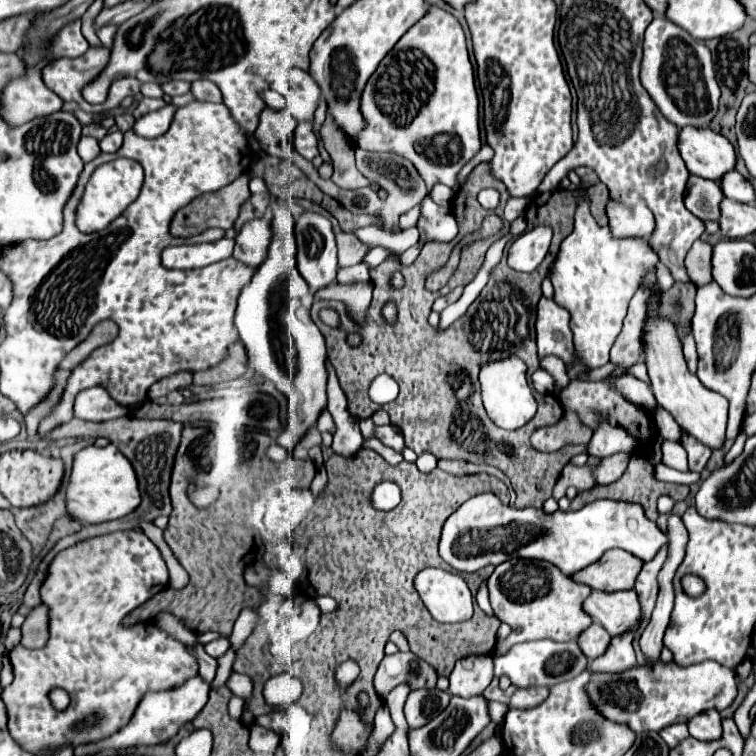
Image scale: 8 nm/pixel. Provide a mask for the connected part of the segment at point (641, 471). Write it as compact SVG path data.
M632 455L630 457L630 463L628 463L628 469L624 471L624 475L610 483L610 485L596 485L592 489L586 489L586 491L580 491L576 495L576 499L572 499L570 503L570 509L580 509L584 507L586 503L594 501L594 499L618 499L618 501L632 501L632 503L640 503L646 511L646 517L650 521L656 521L658 519L658 511L656 511L656 499L660 495L670 495L674 501L684 501L690 493L690 487L688 485L678 485L678 483L666 483L666 481L658 481L654 477L654 465L648 463L642 455Z

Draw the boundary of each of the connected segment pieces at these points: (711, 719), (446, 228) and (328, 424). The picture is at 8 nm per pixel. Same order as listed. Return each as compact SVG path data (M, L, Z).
M714 709L710 713L700 713L688 721L688 729L692 737L702 739L702 741L720 739L722 737L722 717Z
M428 197L422 201L422 215L418 221L420 229L420 243L426 241L452 241L458 233L458 225L452 213L448 209L434 205L434 201Z
M324 409L324 411L320 413L316 427L318 427L318 431L320 431L320 433L324 433L324 431L332 431L332 433L334 433L334 429L336 429L336 427L334 427L334 421L332 421L332 417L330 417L328 409Z

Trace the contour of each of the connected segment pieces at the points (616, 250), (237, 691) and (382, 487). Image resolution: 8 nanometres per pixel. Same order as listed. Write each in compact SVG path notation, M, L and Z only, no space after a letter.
M592 215L576 217L574 231L560 245L552 271L552 285L554 301L572 315L570 327L576 351L590 369L602 367L610 361L610 349L622 329L628 301L638 289L642 277L646 277L650 269L656 269L656 263L658 253L646 239L616 239L610 227L600 227Z
M232 673L232 675L230 675L230 679L228 679L228 683L226 683L226 687L228 687L234 695L242 697L244 701L252 699L252 679L250 679L248 675Z
M382 481L372 492L372 505L382 511L390 511L401 502L401 490L394 482Z

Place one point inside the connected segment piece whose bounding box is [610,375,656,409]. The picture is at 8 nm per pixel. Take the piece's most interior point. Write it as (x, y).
(634, 390)

